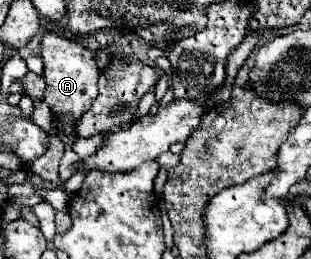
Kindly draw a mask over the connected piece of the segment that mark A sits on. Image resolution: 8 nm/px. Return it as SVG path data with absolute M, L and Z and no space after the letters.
M46 31L40 41L40 47L42 47L42 61L44 61L42 75L46 79L46 91L44 91L42 101L52 109L58 137L64 143L64 155L60 159L60 179L62 179L62 183L66 183L74 175L72 163L80 163L80 157L72 151L72 143L76 139L76 131L72 131L72 123L76 123L76 119L80 119L82 113L86 113L92 107L92 103L98 95L96 83L98 83L100 71L96 67L92 49L88 49L76 41L70 41L56 31Z

